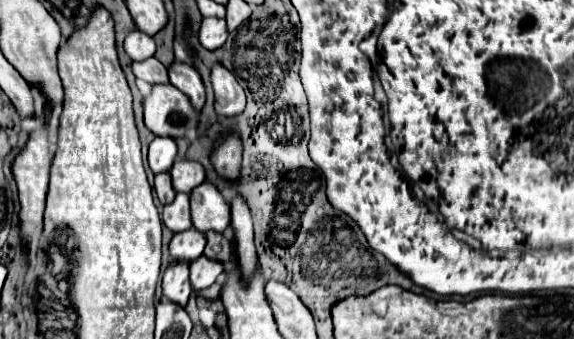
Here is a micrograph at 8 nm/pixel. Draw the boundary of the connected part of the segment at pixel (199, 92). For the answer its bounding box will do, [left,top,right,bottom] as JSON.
[169,61,205,111]

